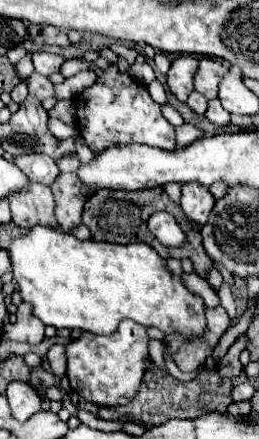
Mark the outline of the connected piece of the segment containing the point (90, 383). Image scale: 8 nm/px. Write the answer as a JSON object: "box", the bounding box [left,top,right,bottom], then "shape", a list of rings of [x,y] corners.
{"box":[66,319,148,407],"shape":[[[124,319],[110,335],[84,333],[80,339],[72,339],[66,345],[68,355],[68,379],[70,387],[90,403],[100,407],[128,405],[140,391],[146,361],[148,361],[148,333],[144,325]]]}

